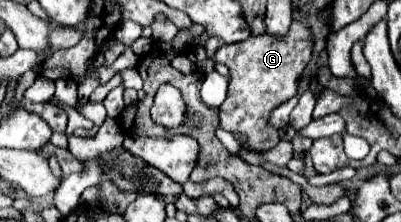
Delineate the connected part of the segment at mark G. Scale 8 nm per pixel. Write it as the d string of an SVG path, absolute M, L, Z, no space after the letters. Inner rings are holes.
M293 23L283 39L269 35L249 37L247 41L221 45L213 59L225 63L231 71L227 99L221 105L221 127L225 131L243 135L247 141L241 145L245 151L269 151L279 143L277 129L271 125L269 115L273 109L297 95L297 81L311 59L311 31L303 23Z

